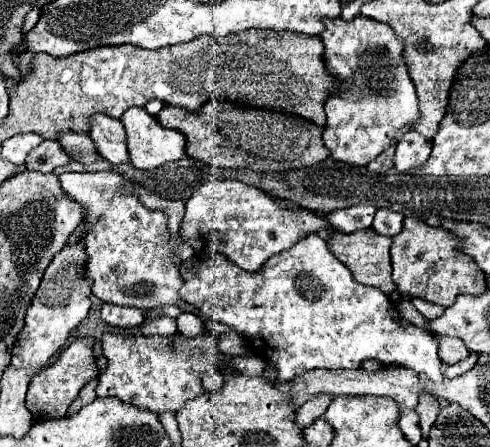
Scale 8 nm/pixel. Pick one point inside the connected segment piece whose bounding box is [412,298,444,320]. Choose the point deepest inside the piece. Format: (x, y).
(431, 311)

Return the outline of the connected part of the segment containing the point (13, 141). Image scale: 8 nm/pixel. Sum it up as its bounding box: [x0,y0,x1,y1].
[2,134,44,166]

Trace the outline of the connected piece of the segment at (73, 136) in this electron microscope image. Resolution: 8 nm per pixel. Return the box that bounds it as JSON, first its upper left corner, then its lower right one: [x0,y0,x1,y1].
[56,132,98,164]

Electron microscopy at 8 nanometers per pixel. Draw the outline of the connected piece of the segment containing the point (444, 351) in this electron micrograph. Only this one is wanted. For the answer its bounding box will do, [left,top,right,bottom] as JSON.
[436,336,470,366]

